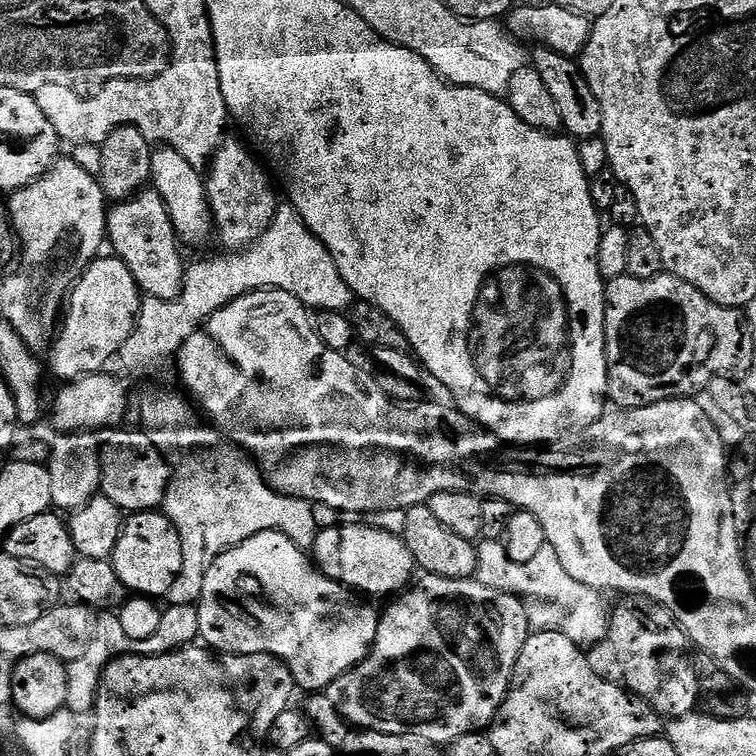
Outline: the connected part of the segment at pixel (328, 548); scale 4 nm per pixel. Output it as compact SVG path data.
M341 522L332 528L320 529L310 555L322 575L365 597L392 595L395 597L413 583L412 572L417 571L403 535L374 529L361 522L355 524Z

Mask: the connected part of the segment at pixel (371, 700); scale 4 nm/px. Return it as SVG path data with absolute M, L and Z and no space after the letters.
M427 574L421 575L399 599L392 603L396 602L397 604L389 606L388 613L383 613L380 616L376 641L372 649L368 651L368 657L346 674L342 674L326 690L330 702L334 702L334 710L338 710L338 714L342 714L342 718L357 729L381 732L387 736L408 736L411 734L417 741L433 746L453 744L455 740L471 732L483 733L491 725L492 720L496 717L496 711L500 709L506 698L508 688L512 684L514 666L522 654L522 646L528 641L530 635L528 615L524 609L524 603L516 596L498 590L490 590L490 586L482 586L474 578L455 580L454 578L442 578Z

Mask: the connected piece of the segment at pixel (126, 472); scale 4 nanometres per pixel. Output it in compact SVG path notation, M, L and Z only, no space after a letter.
M112 430L107 433L108 440L106 436L106 443L100 454L100 469L102 470L100 492L106 498L110 498L110 502L114 502L114 506L118 506L120 511L125 514L155 512L163 505L168 484L172 480L172 472L168 468L168 463L164 461L164 455L158 450L158 446L154 446L154 442L150 442L150 438L143 430L116 431L120 430Z

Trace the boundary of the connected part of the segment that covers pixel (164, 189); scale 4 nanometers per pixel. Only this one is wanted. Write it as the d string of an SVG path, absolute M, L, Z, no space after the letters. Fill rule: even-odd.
M157 147L152 154L151 187L162 198L170 214L170 222L176 231L176 238L181 245L200 248L208 239L213 239L212 207L208 205L208 189L201 169L196 168L178 150Z

